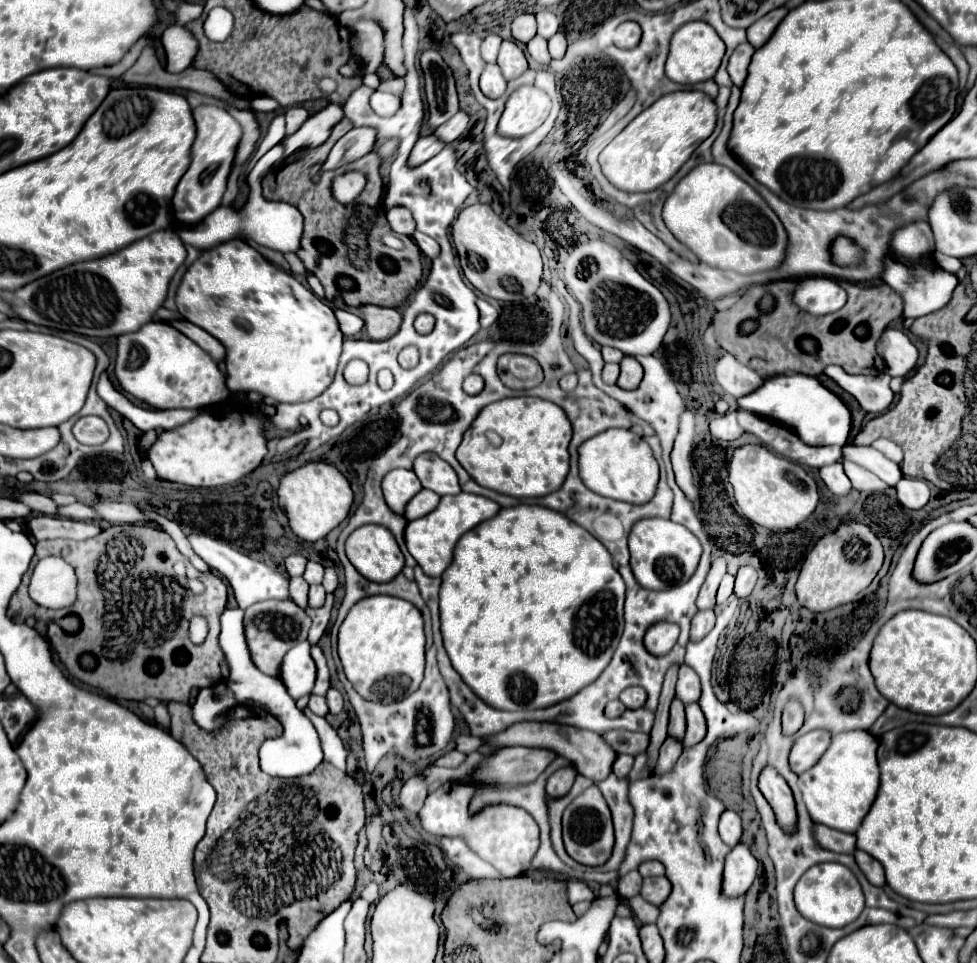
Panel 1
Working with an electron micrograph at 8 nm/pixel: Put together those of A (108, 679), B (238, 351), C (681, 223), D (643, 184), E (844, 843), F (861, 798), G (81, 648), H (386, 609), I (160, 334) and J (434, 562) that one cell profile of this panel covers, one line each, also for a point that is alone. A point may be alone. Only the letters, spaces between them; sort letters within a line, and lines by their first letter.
A G
B
C
D
E
F
H
I
J

